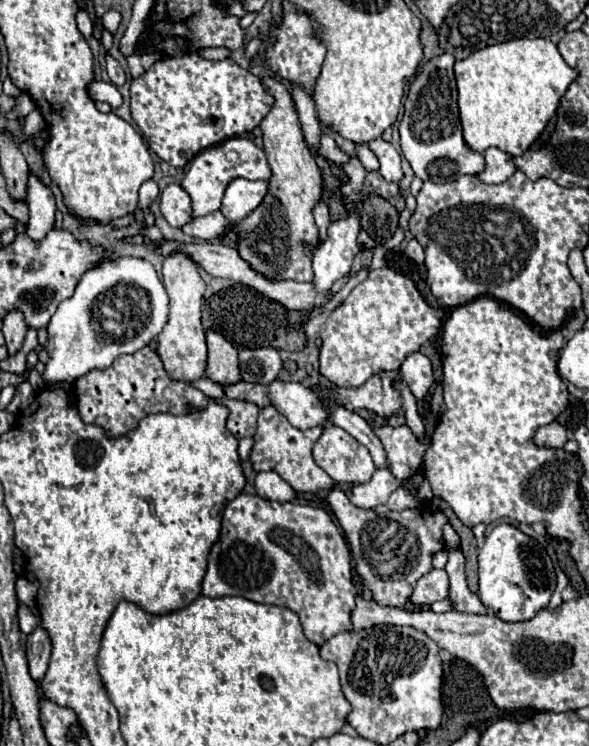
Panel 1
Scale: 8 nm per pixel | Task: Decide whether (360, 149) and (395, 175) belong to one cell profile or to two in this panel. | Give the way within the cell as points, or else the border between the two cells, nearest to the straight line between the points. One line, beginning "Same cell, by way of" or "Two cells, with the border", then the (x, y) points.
Two cells, with the border (368, 143), (368, 146), (370, 146), (370, 150), (374, 152), (376, 158), (378, 158), (378, 162), (380, 162), (380, 169), (378, 171)

